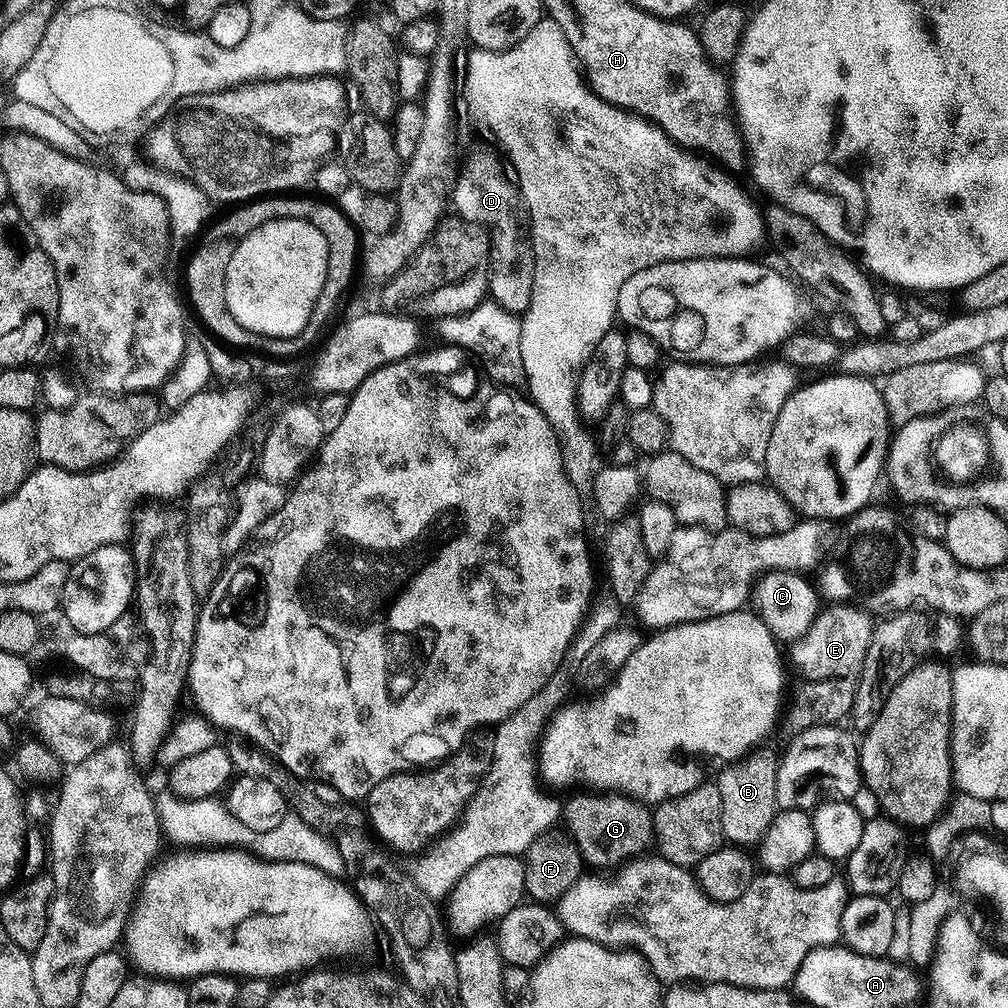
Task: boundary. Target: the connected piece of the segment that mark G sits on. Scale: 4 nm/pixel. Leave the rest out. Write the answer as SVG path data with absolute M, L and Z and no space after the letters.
M584 794L562 808L562 824L583 856L583 863L619 866L649 851L653 843L652 814L645 805L619 794Z

